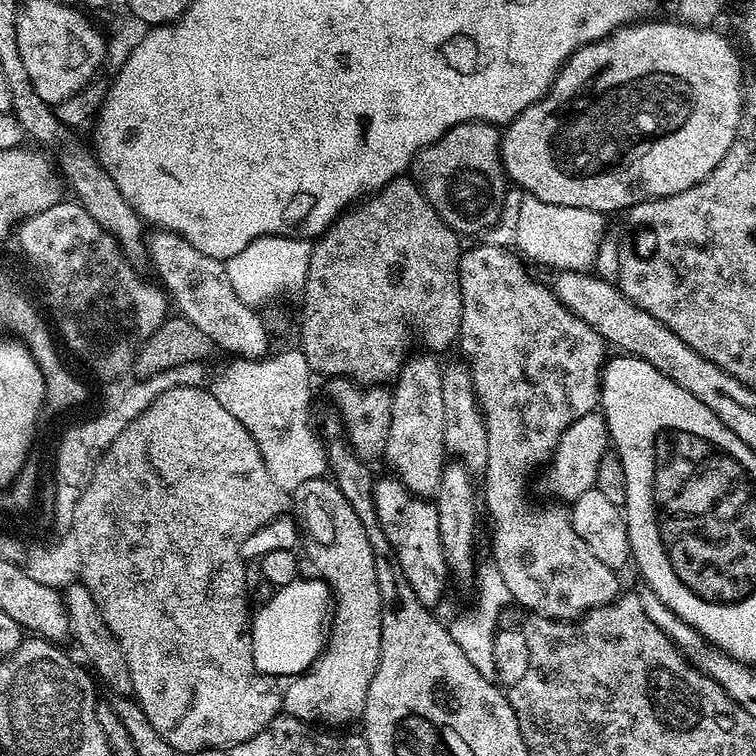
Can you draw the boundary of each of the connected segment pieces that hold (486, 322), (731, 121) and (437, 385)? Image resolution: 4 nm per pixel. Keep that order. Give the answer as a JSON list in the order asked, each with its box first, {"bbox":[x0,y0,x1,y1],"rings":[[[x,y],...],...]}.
[{"bbox":[458,244,621,622],"rings":[[[480,244],[477,248],[461,251],[460,253],[460,293],[462,294],[462,326],[458,337],[458,349],[465,356],[467,370],[472,377],[472,388],[476,392],[476,400],[480,406],[480,413],[484,416],[484,425],[488,433],[486,434],[486,450],[488,451],[488,468],[482,474],[484,488],[482,484],[482,504],[488,507],[488,516],[492,519],[492,552],[490,559],[498,566],[498,574],[502,574],[502,579],[506,582],[506,590],[510,590],[513,601],[525,608],[525,613],[534,616],[545,616],[551,620],[566,620],[575,622],[589,612],[591,608],[606,606],[612,603],[617,596],[621,595],[620,580],[617,573],[610,566],[598,562],[594,554],[590,554],[590,548],[582,538],[578,538],[572,526],[572,518],[567,507],[561,506],[556,502],[548,502],[545,508],[527,508],[524,505],[524,487],[528,484],[528,479],[541,466],[547,465],[552,458],[552,452],[556,448],[558,438],[582,414],[590,414],[597,411],[598,399],[600,397],[600,377],[606,363],[604,348],[606,342],[590,326],[572,313],[567,306],[556,297],[555,292],[547,283],[539,284],[532,280],[532,276],[523,268],[521,257],[515,251],[507,252],[504,248],[499,248],[496,244]]]},{"bbox":[500,20,746,214],"rings":[[[651,20],[618,28],[598,42],[576,49],[560,67],[551,88],[503,129],[500,137],[500,167],[504,169],[505,177],[509,181],[512,183],[513,180],[521,188],[521,193],[542,202],[553,203],[554,206],[580,207],[582,210],[603,214],[620,211],[623,213],[643,200],[657,200],[670,194],[682,194],[682,190],[690,190],[690,186],[705,180],[718,166],[718,162],[722,162],[726,150],[730,150],[736,137],[744,110],[746,79],[744,80],[744,72],[740,69],[740,56],[728,45],[723,34],[712,32],[711,27],[695,28],[693,24]]]},{"bbox":[382,354,446,497],"rings":[[[432,354],[424,356],[409,355],[400,368],[400,374],[391,389],[392,405],[390,406],[390,430],[382,455],[383,462],[388,463],[387,471],[406,486],[415,496],[435,497],[442,482],[442,470],[446,463],[444,450],[444,407],[442,407],[442,364]]]}]

